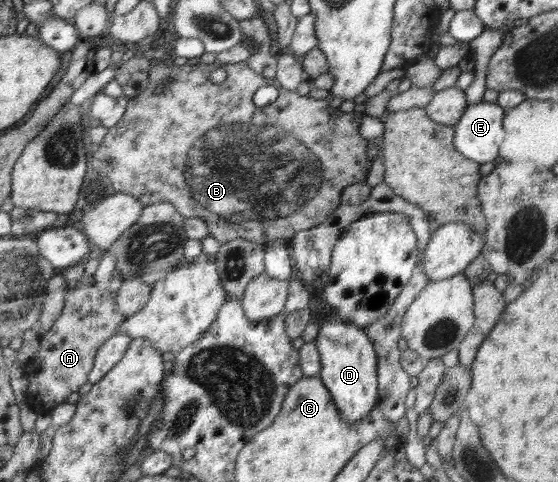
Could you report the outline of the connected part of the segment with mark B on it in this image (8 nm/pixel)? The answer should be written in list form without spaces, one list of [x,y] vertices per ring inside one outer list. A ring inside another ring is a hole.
[[[216,59],[210,64],[197,63],[195,65],[188,65],[186,63],[182,66],[174,64],[171,66],[154,65],[149,69],[149,85],[147,88],[138,96],[129,98],[127,111],[123,114],[120,122],[108,130],[108,133],[101,142],[100,150],[94,152],[94,156],[92,156],[92,168],[96,172],[100,172],[100,176],[106,176],[106,178],[110,178],[114,182],[112,186],[114,186],[116,193],[132,195],[144,207],[151,204],[169,202],[185,218],[201,218],[207,223],[209,234],[216,240],[219,240],[221,244],[226,244],[231,240],[239,238],[252,240],[263,245],[270,240],[290,240],[297,232],[320,224],[335,208],[338,208],[341,205],[343,188],[366,182],[366,176],[372,166],[372,160],[367,158],[367,148],[371,142],[359,135],[363,113],[340,111],[331,98],[315,100],[308,95],[299,96],[296,91],[287,91],[285,88],[278,87],[279,95],[277,100],[273,104],[270,104],[270,106],[258,108],[258,106],[253,104],[254,93],[258,88],[266,85],[277,86],[277,80],[256,74],[247,65],[246,61],[232,64],[223,63]],[[217,68],[223,68],[227,74],[226,79],[220,83],[210,81],[209,77],[210,72]],[[164,78],[173,79],[170,79],[165,88],[162,89],[160,83]]]

